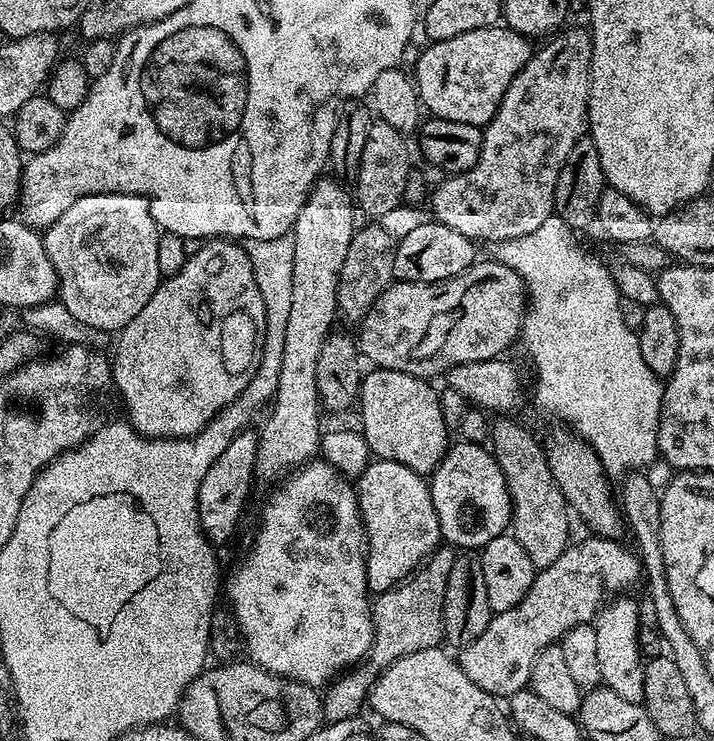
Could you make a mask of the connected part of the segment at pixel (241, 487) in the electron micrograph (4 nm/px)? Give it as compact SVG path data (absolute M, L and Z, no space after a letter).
M241 430L218 454L214 466L206 470L206 478L198 488L198 514L204 536L213 546L221 546L236 532L240 524L240 515L244 512L244 503L248 500L248 491L252 488L252 480L257 479L256 451L258 450L258 436L255 431Z

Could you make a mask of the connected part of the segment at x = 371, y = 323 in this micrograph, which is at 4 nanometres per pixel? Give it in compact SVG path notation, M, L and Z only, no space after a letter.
M495 258L489 260L481 259L479 262L466 269L462 274L458 274L449 280L443 280L437 284L423 284L422 282L406 282L405 280L396 280L387 290L374 302L374 306L365 314L363 320L359 321L358 328L358 348L362 353L365 361L369 360L369 365L378 368L389 368L390 370L398 370L405 372L411 376L419 376L421 380L431 381L432 376L443 377L452 367L456 367L462 363L482 362L483 360L494 360L503 357L508 347L512 343L517 343L518 337L521 335L524 326L524 317L526 315L526 293L524 291L524 283L522 278L514 271L510 270L510 266L500 263Z

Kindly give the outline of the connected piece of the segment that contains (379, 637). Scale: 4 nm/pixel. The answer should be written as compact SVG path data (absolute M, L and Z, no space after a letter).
M441 546L407 580L390 591L379 593L372 603L372 645L359 664L337 677L323 693L323 719L327 723L357 719L368 693L381 673L400 658L437 648L445 639L444 604L446 583L455 560L455 551Z

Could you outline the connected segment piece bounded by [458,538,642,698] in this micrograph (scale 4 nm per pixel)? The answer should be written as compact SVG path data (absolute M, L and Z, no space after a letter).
M587 538L581 544L569 543L563 554L554 561L551 566L539 569L526 598L518 602L505 612L493 615L492 620L474 638L474 642L463 645L464 657L459 657L458 663L463 668L466 678L474 682L482 690L486 690L491 696L497 698L511 698L515 692L525 691L529 687L532 678L532 667L542 650L546 650L551 644L561 640L567 632L574 630L574 626L592 624L596 619L596 613L604 607L605 603L617 594L627 593L628 588L636 584L636 579L642 576L640 558L635 551L622 548L616 540L603 538Z

